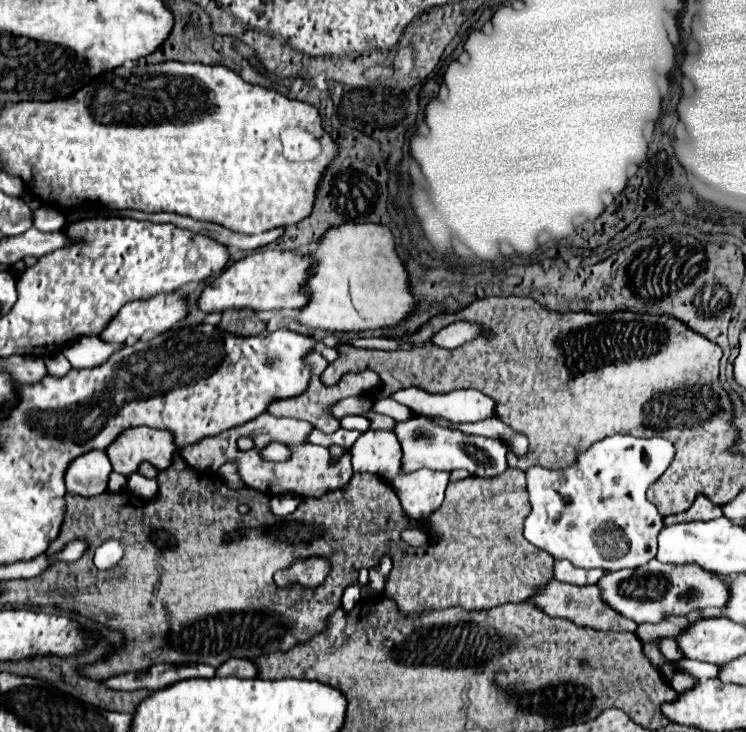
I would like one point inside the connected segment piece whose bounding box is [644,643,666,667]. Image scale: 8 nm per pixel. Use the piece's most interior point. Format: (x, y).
(651, 652)

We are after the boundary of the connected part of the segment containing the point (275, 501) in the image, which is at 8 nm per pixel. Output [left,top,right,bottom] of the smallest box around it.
[270,493,300,517]

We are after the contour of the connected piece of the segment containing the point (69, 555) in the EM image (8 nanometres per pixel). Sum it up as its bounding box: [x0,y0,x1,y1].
[54,541,86,561]

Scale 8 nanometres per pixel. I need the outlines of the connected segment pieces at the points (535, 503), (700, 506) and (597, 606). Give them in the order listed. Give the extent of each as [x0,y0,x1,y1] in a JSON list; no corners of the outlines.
[[524,435,676,571],[664,495,722,525],[528,581,636,631]]

